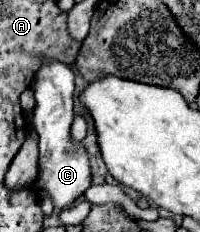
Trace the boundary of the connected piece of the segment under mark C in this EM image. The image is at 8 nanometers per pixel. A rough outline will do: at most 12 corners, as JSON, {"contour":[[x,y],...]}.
{"contour":[[73,71],[35,75],[37,187],[69,209],[91,187],[83,141],[71,139]]}

